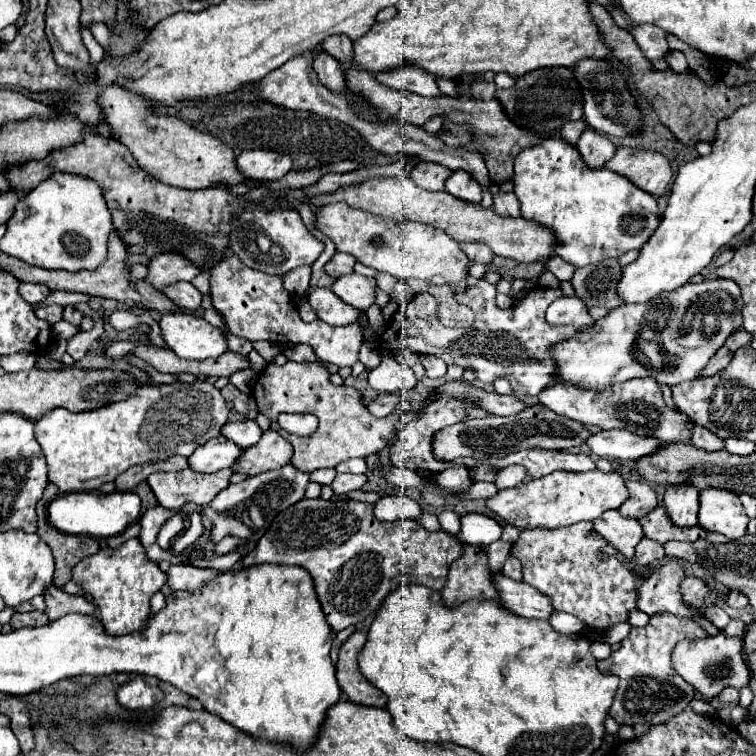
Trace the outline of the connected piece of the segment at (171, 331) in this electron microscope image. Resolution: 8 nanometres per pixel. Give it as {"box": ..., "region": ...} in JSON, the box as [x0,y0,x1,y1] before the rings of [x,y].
{"box":[161,312,227,360],"region":[[[191,312],[163,314],[161,332],[171,350],[185,360],[207,360],[227,352],[225,332]]]}

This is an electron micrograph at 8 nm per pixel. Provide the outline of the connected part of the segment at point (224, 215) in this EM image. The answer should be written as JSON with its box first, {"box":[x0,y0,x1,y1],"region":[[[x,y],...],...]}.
{"box":[7,128,255,270],"region":[[[89,128],[85,132],[85,142],[73,144],[73,146],[57,150],[57,152],[51,152],[45,160],[39,160],[39,162],[33,160],[33,162],[27,162],[23,166],[13,166],[13,168],[9,168],[7,178],[11,180],[11,184],[19,192],[25,194],[25,192],[33,190],[39,182],[43,182],[51,174],[55,174],[55,170],[57,172],[69,172],[69,174],[79,174],[79,176],[91,178],[91,180],[95,180],[101,186],[103,196],[105,196],[107,206],[109,206],[109,212],[111,212],[111,218],[113,218],[113,224],[115,224],[119,236],[129,246],[141,244],[145,248],[145,256],[157,256],[157,254],[163,254],[163,252],[179,252],[179,254],[187,256],[191,262],[199,264],[203,270],[209,270],[213,264],[217,264],[227,254],[227,250],[229,250],[227,248],[227,236],[231,232],[229,218],[239,214],[239,210],[243,210],[245,206],[255,204],[255,202],[237,204],[237,196],[231,196],[227,192],[227,186],[221,186],[221,184],[205,188],[205,190],[185,190],[185,188],[167,186],[167,184],[147,176],[135,164],[133,154],[117,138],[103,138],[103,136],[99,136],[97,132],[93,132]]]}

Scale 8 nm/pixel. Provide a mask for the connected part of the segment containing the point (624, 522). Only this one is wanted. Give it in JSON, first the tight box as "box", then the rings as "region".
{"box":[593,510,645,558],"region":[[[607,510],[603,512],[595,522],[593,528],[609,542],[613,548],[617,548],[623,556],[633,558],[635,556],[635,546],[639,540],[645,536],[639,520],[625,518],[617,510]]]}

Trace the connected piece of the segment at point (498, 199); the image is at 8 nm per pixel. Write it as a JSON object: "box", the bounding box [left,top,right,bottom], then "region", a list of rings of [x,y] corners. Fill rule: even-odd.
{"box":[493,192,521,216],"region":[[[497,192],[493,196],[493,210],[499,214],[499,216],[521,216],[519,212],[519,200],[515,198],[513,192]]]}

